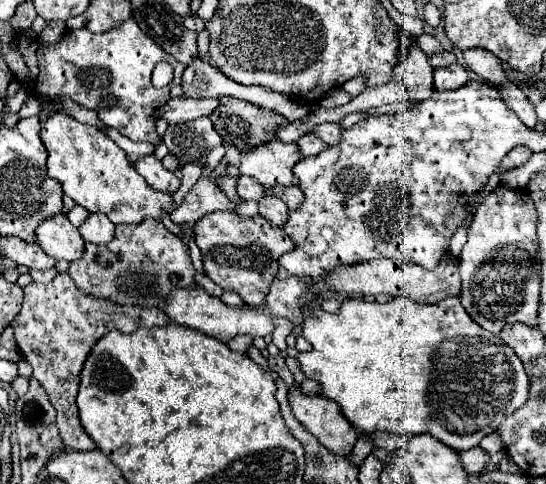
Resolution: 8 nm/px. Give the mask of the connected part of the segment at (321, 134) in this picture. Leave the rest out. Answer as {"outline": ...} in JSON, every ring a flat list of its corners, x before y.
{"outline":[[327,122,327,124,319,124,315,126,313,134,317,138,321,138,325,144,339,144,339,138,341,138,341,126,335,124,335,122]]}

